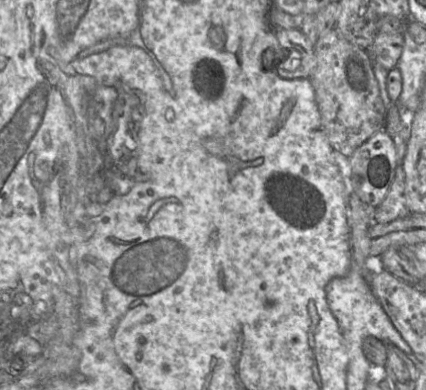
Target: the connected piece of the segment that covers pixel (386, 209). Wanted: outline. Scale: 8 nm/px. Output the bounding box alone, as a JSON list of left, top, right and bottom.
[374,164,409,223]

